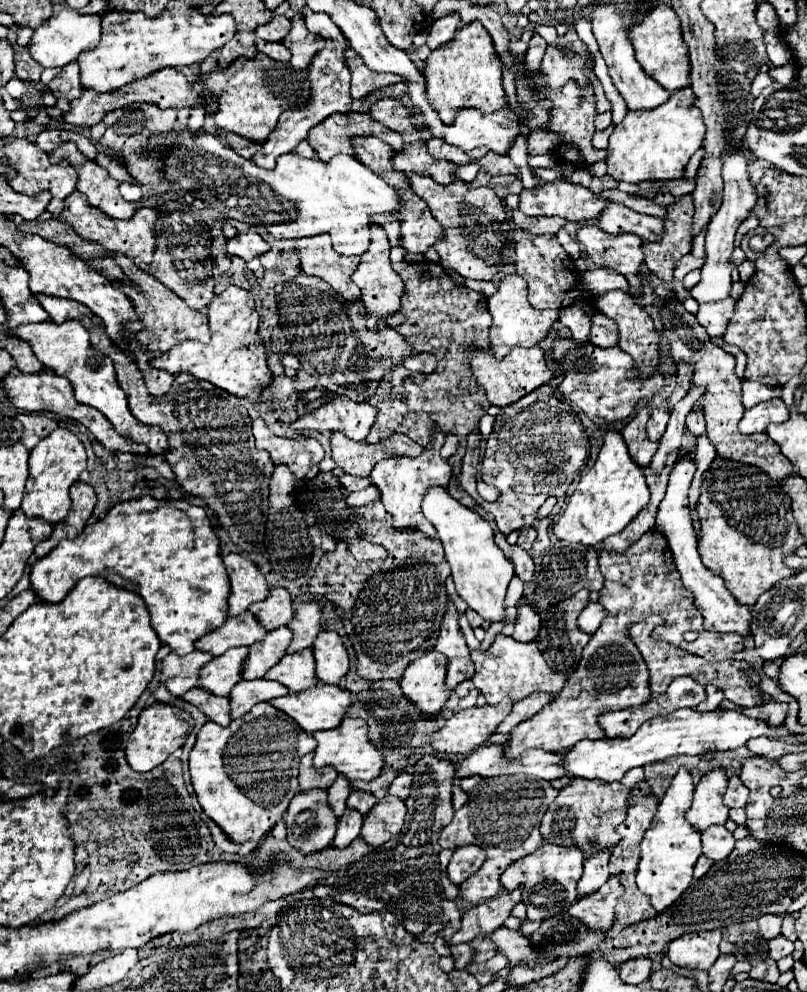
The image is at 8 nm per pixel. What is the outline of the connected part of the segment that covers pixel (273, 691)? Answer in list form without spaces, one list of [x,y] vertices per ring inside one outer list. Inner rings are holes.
[[[256,679],[256,681],[238,681],[238,685],[234,685],[232,693],[230,693],[230,713],[232,719],[242,717],[244,713],[248,713],[256,703],[260,701],[270,701],[276,697],[286,695],[288,689],[284,685],[280,685],[278,681],[268,681],[268,679]]]

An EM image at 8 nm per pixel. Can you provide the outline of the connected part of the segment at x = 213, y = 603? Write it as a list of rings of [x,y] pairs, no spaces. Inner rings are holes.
[[[142,497],[142,499],[136,499],[136,501],[124,501],[124,503],[114,505],[114,507],[106,513],[106,517],[104,517],[102,521],[96,521],[94,525],[88,525],[88,527],[84,529],[84,533],[82,533],[80,537],[76,537],[74,541],[68,541],[68,539],[66,539],[66,541],[60,541],[60,545],[54,549],[54,553],[46,555],[44,559],[38,559],[38,561],[32,565],[32,571],[30,571],[30,587],[34,589],[36,597],[38,597],[40,601],[44,601],[44,603],[60,603],[60,601],[70,593],[70,589],[72,589],[82,577],[88,577],[88,575],[102,577],[102,579],[106,579],[108,583],[112,583],[112,585],[116,585],[116,587],[120,587],[120,589],[136,591],[136,593],[144,599],[144,603],[146,603],[146,607],[148,607],[148,611],[150,611],[152,629],[156,631],[160,643],[162,643],[162,645],[168,645],[168,647],[172,649],[172,653],[176,653],[176,655],[188,655],[188,653],[194,651],[194,643],[196,643],[202,635],[210,633],[212,629],[218,629],[218,627],[226,621],[226,617],[228,617],[228,615],[226,615],[226,601],[228,601],[228,595],[230,595],[230,581],[228,581],[228,575],[226,575],[222,557],[220,557],[218,553],[220,553],[220,541],[218,541],[218,537],[214,535],[212,525],[210,525],[210,519],[208,519],[208,515],[206,515],[206,511],[204,511],[202,507],[190,505],[190,503],[184,501],[184,499],[180,499],[180,501],[158,501],[158,499],[154,499],[154,497]]]

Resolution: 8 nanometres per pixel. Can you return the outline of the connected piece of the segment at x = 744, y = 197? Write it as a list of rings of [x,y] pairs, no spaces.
[[[728,149],[722,155],[722,161],[724,161],[724,167],[722,167],[724,201],[722,201],[720,211],[712,217],[712,221],[708,225],[708,231],[706,231],[706,245],[704,245],[706,263],[702,265],[702,281],[690,291],[692,297],[700,303],[720,301],[720,299],[726,299],[730,295],[730,287],[732,287],[730,257],[732,257],[732,251],[734,251],[734,235],[736,235],[738,225],[748,217],[750,207],[754,207],[756,199],[758,199],[756,187],[752,185],[750,175],[748,175],[748,163],[744,159],[744,153],[736,151],[736,149]]]

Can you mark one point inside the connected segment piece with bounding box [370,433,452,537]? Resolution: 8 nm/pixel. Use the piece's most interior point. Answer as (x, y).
(402, 481)

